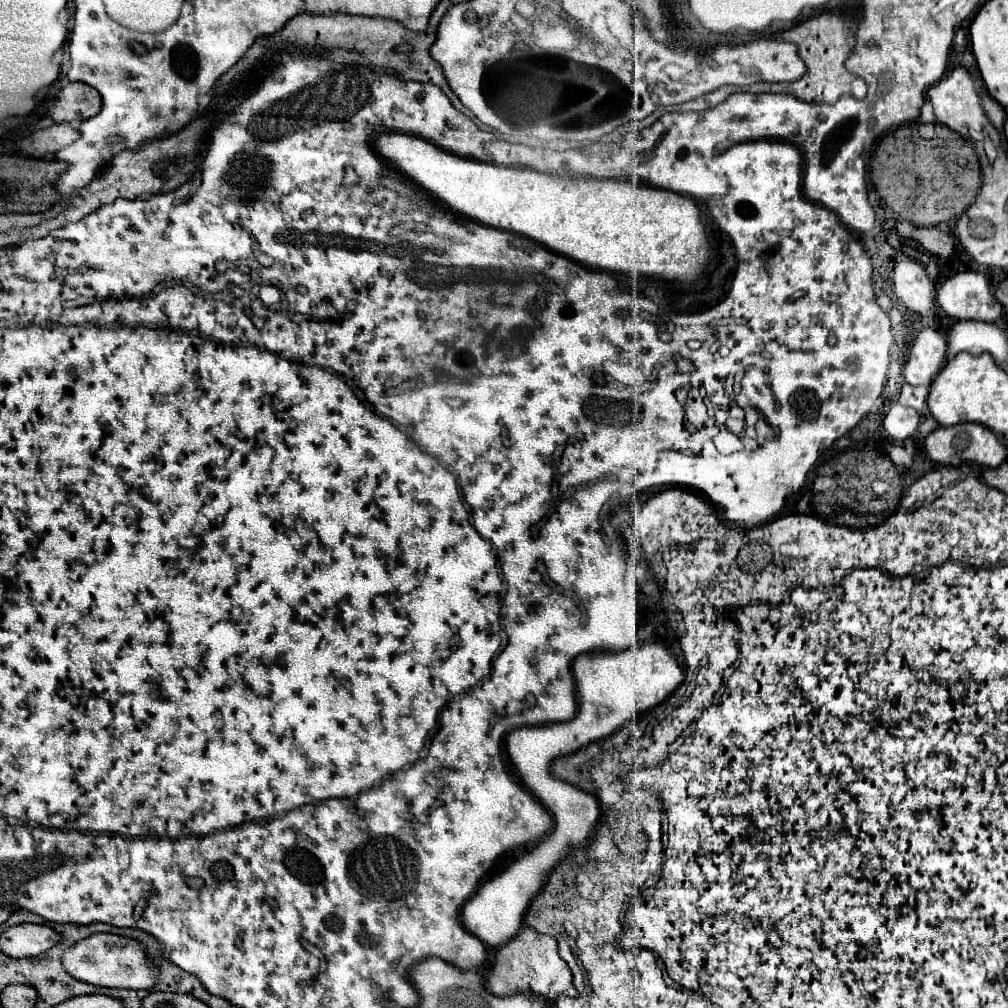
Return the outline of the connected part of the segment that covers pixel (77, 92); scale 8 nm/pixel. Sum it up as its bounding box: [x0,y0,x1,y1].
[48,82,102,124]

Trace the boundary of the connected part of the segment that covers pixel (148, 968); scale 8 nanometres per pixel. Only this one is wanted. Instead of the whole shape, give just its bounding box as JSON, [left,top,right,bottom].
[62,934,160,990]

